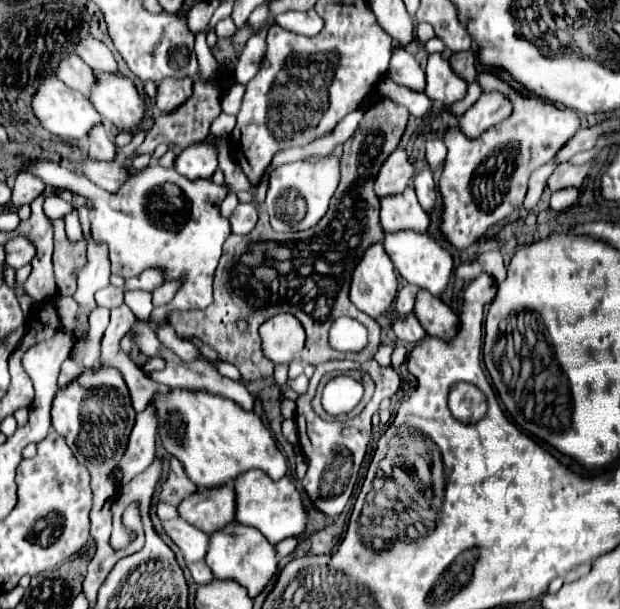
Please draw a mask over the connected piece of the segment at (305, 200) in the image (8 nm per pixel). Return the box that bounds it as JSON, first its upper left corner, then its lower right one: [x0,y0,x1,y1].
[267,155,339,231]

